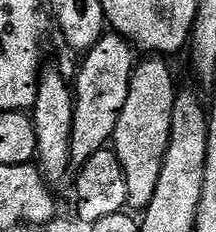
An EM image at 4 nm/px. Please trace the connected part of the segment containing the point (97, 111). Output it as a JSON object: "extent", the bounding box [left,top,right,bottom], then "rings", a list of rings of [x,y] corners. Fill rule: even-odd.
{"extent":[69,32,135,168],"rings":[[[107,32],[95,44],[95,48],[84,51],[81,71],[75,78],[73,96],[73,127],[71,128],[69,157],[72,165],[79,168],[95,152],[106,149],[112,143],[113,133],[119,124],[123,104],[131,88],[135,69],[134,47],[122,34]]]}

